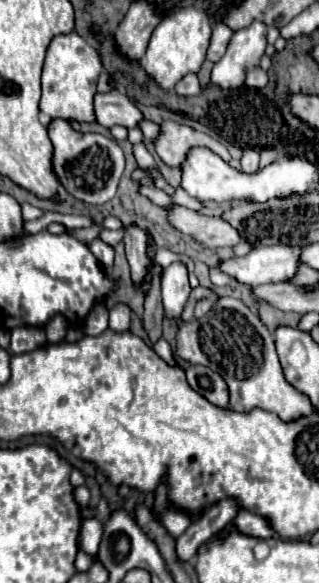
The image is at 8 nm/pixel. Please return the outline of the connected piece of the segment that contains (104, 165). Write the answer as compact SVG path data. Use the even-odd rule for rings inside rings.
M54 119L48 125L48 135L54 145L54 173L70 195L84 203L102 205L110 201L116 193L118 179L124 171L124 153L122 149L104 135L98 133L80 133L74 131L68 121Z

